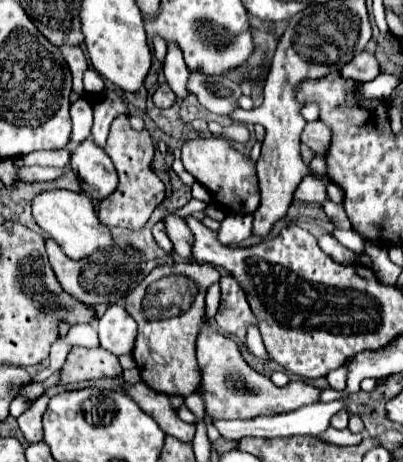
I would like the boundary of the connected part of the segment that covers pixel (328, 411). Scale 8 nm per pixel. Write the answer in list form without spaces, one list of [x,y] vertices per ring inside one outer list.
[[[337,399],[328,403],[317,402],[295,409],[293,413],[281,413],[281,415],[273,415],[273,417],[255,417],[249,421],[213,421],[213,423],[219,429],[219,433],[229,441],[237,441],[241,437],[267,437],[267,439],[291,437],[291,435],[317,437],[330,426],[331,417],[339,411],[347,411],[345,399]]]

